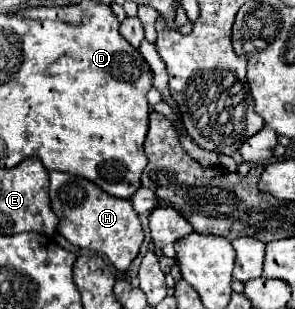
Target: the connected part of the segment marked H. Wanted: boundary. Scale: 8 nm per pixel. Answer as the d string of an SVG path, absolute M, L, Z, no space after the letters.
M59 171L49 173L49 181L51 209L59 217L57 231L75 247L101 253L115 265L115 269L125 271L129 263L137 257L139 247L143 243L143 227L131 207L131 201L107 195L95 183L83 177L73 177Z

